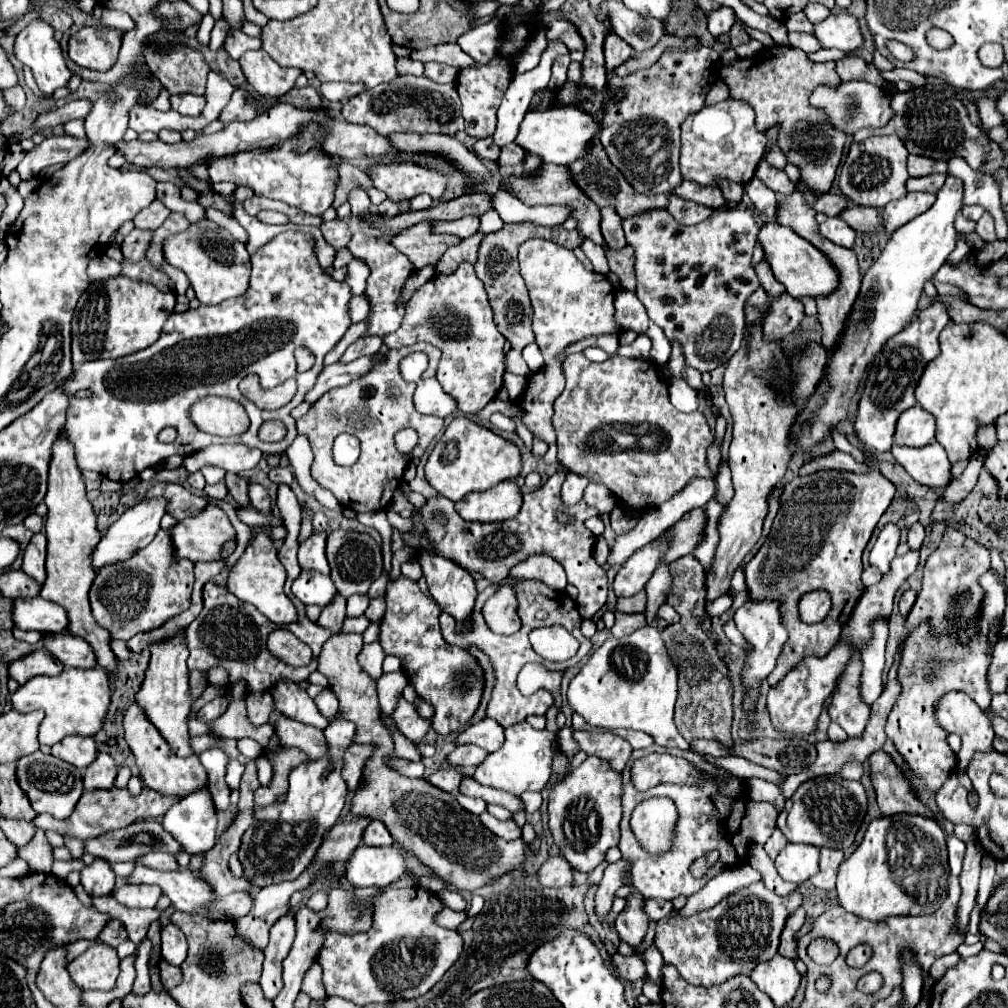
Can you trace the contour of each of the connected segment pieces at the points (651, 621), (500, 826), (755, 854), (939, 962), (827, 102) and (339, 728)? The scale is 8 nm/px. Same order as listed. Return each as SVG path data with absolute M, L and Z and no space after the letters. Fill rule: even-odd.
M660 563L656 569L654 569L654 575L650 577L650 581L646 583L646 595L648 595L648 603L650 603L650 609L648 609L648 623L646 627L634 631L632 635L628 637L622 637L622 639L616 639L616 637L610 637L606 639L594 653L592 657L588 659L588 663L578 671L578 675L570 681L568 685L568 705L572 707L574 713L582 715L586 723L594 725L594 727L600 727L600 729L634 729L634 731L644 731L648 733L654 743L662 745L662 747L678 747L682 751L692 751L690 743L678 733L676 725L674 725L674 703L676 703L678 696L678 670L674 667L664 643L662 643L662 637L660 637L660 631L658 631L658 607L662 603L668 601L668 591L672 589L672 575L670 575L670 569L666 563Z
M482 813L480 821L486 829L490 829L494 835L498 835L502 839L518 839L518 825L512 819L500 821L500 819L492 817L490 813Z
M752 844L749 853L749 864L759 871L766 883L766 887L770 891L776 891L776 895L790 895L794 893L798 887L792 885L792 883L786 883L780 879L776 867L774 867L774 861L770 859L766 851L764 851L763 845Z
M950 953L950 955L944 955L944 957L936 959L934 965L930 967L930 977L932 977L934 981L938 981L938 979L940 979L950 967L954 967L958 961L960 961L960 955L958 955L958 953Z
M850 81L850 83L842 83L838 89L828 89L828 87L818 87L812 97L810 103L814 107L824 109L824 113L830 117L830 121L842 129L846 135L856 133L860 127L884 127L890 117L892 117L892 109L890 109L890 93L886 89L880 89L872 83L866 81Z
M334 717L322 731L330 745L330 755L322 759L306 759L290 773L290 789L284 803L254 807L254 823L242 837L240 861L246 877L256 887L268 887L282 881L294 881L316 855L324 833L338 821L348 795L346 781L342 779L342 751L354 741L354 723L344 717Z

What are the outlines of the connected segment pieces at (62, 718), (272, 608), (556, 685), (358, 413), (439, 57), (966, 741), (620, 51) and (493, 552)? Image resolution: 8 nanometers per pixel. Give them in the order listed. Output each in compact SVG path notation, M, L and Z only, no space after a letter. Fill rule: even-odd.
M64 669L58 677L32 677L30 683L24 683L16 693L10 695L10 701L16 711L28 713L34 709L44 709L46 717L40 725L38 741L42 745L54 745L66 735L84 735L94 737L104 723L112 701L112 687L106 669Z
M258 531L256 537L246 547L244 555L236 561L236 565L230 569L228 575L228 591L236 595L240 601L252 603L260 613L264 613L272 623L290 623L296 619L296 609L292 601L284 593L284 581L286 581L286 569L282 567L276 547L272 545L272 539L266 531Z
M528 663L522 667L518 675L518 689L524 695L532 695L538 689L546 689L554 697L554 705L560 709L562 700L560 697L560 684L564 671L550 671L540 663Z
M416 343L412 347L402 347L402 349L390 349L386 351L386 363L374 367L368 375L362 379L356 379L354 383L346 387L338 387L334 391L328 391L318 399L318 403L312 405L312 409L300 417L298 423L298 433L306 433L310 439L310 447L314 453L314 463L312 463L312 477L314 481L332 491L334 497L340 501L340 505L354 509L358 513L364 511L382 511L388 507L392 501L392 495L396 487L400 487L404 469L408 465L408 459L412 457L421 458L430 445L430 441L440 433L442 429L442 419L440 417L430 417L422 415L414 409L414 389L416 385L410 381L404 381L400 375L400 361L410 355L412 351L422 351L428 355L428 367L422 373L422 379L434 377L436 367L440 361L440 351L434 345L428 343ZM402 429L415 429L418 433L418 447L410 455L402 455L396 449L394 435ZM338 433L352 433L360 439L360 457L352 467L342 469L334 463L332 459L332 443ZM318 439L320 449L318 449Z
M448 43L448 45L438 45L438 47L428 47L428 49L422 49L422 51L412 51L410 55L412 59L418 59L422 63L428 63L428 61L438 61L438 63L446 63L446 65L452 65L452 67L476 67L476 61L466 55L460 45L456 43Z
M952 691L938 703L936 719L940 727L962 737L962 749L958 755L958 769L964 771L974 753L992 751L994 729L984 711L966 695Z
M610 31L606 35L604 41L604 57L606 57L606 71L616 69L618 65L622 65L630 55L634 53L634 49L618 35L614 35L614 31Z
M560 465L560 469L540 489L524 495L524 505L516 517L512 517L508 521L500 521L500 523L464 521L456 513L454 503L450 499L446 499L446 497L428 499L428 503L426 503L426 507L422 507L420 515L424 515L424 525L428 529L428 537L434 541L434 551L446 559L456 561L458 565L462 565L468 571L480 573L482 577L486 577L492 583L500 583L514 565L518 565L520 561L524 561L530 555L550 555L564 567L568 583L578 587L580 595L578 595L576 603L578 603L578 611L580 611L582 619L592 619L594 613L598 613L602 609L602 605L606 603L606 585L608 585L606 571L594 561L594 555L592 555L596 535L584 527L584 519L598 515L598 513L584 501L570 509L564 507L564 503L560 499L560 487L562 487L566 475L568 475L566 469ZM556 511L566 511L566 513L574 515L576 521L570 525L558 523L554 517ZM432 513L442 513L446 523L438 523L432 517Z

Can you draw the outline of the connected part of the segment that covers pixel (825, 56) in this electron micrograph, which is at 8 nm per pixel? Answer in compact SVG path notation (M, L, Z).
M822 49L822 51L818 51L818 53L812 53L810 59L812 59L812 61L836 61L846 56L847 53L838 49Z

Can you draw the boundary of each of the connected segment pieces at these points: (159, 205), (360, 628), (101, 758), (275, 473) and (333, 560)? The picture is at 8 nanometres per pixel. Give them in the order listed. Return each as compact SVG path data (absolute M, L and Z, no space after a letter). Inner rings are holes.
M156 199L154 203L150 203L150 207L146 207L142 213L138 213L134 217L134 225L138 229L150 229L150 231L154 231L154 229L158 229L166 221L168 215L170 215L170 209L162 201Z
M360 615L360 617L346 617L342 625L342 633L364 633L364 629L370 625L370 621Z
M100 753L92 765L86 767L84 787L86 789L110 789L114 785L118 767L108 753Z
M274 467L270 469L270 481L274 483L292 483L292 475L290 475L290 469L288 467Z
M332 531L328 535L326 555L330 563L330 577L336 585L336 589L344 595L356 595L356 593L368 593L368 587L374 579L382 575L382 551L380 545L368 535L368 533L356 533L356 531Z

